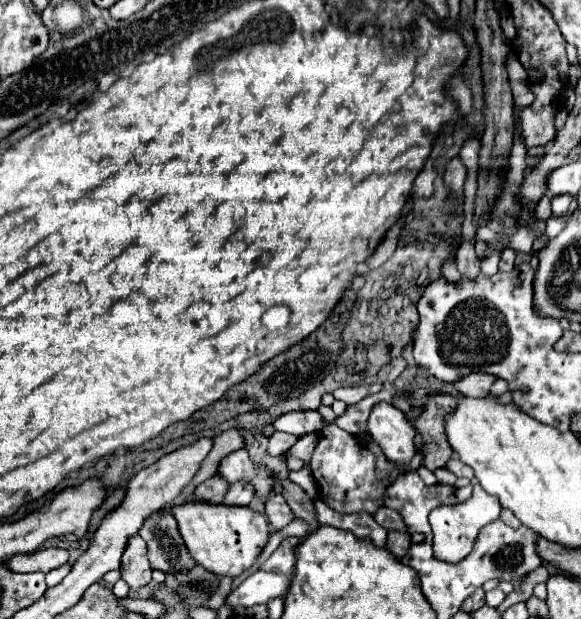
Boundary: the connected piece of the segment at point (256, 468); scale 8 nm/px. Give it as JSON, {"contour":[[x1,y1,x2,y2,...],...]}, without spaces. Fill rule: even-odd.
{"contour":[[242,448,242,450,236,450,232,454,228,454,222,462,220,462,220,470,218,474,222,478,228,480,228,484,236,484,236,482,250,482,254,486,254,492,258,496,268,496,278,478,276,474,272,472,272,482,268,482,270,478,270,472,264,464,260,462,254,462,250,456,248,456,248,450]]}

